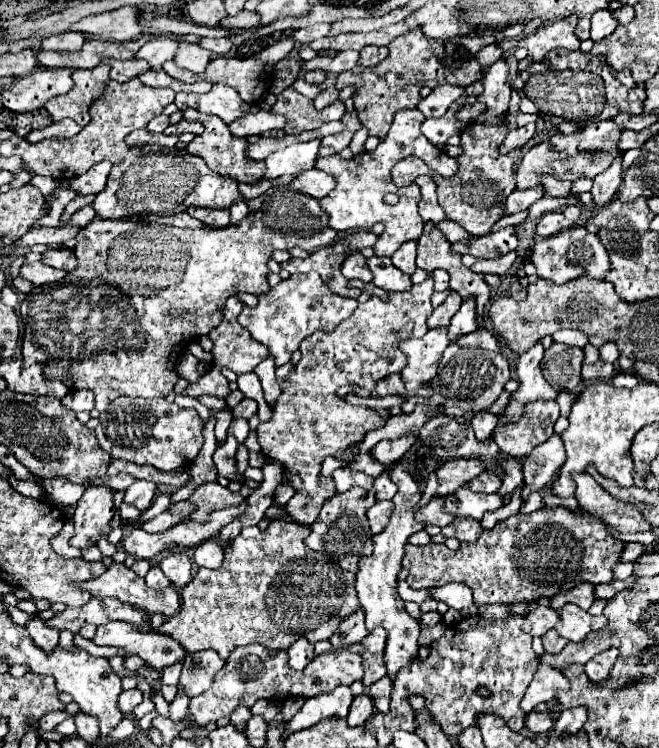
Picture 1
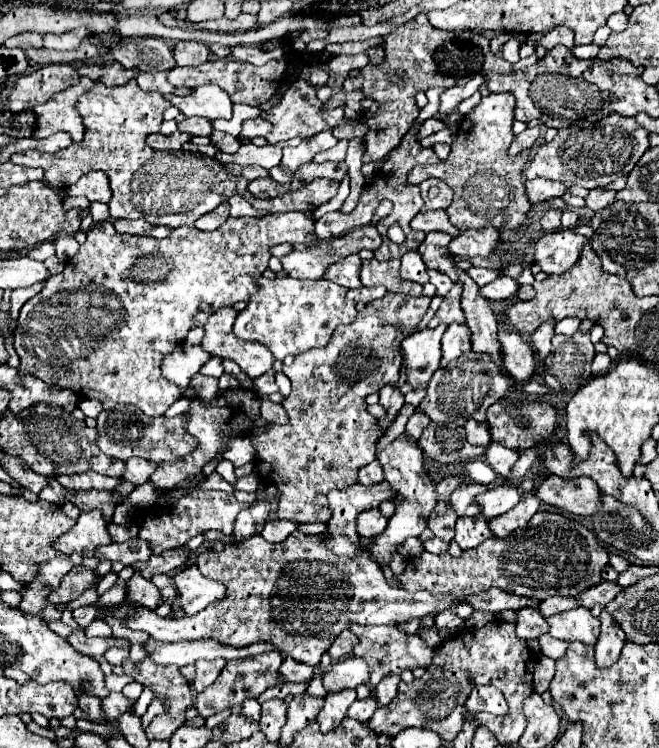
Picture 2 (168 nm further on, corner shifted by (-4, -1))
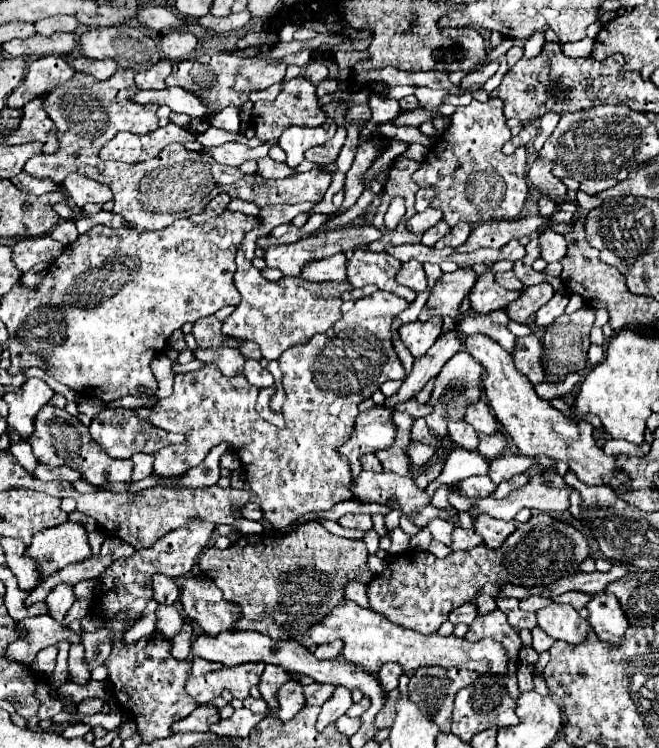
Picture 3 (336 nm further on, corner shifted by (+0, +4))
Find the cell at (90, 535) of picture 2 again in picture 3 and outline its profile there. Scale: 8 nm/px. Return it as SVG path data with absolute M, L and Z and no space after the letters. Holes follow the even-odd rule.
M66 521L54 529L38 531L32 537L32 545L26 549L26 555L42 565L44 577L50 577L54 571L90 557L92 547L88 543L84 523Z

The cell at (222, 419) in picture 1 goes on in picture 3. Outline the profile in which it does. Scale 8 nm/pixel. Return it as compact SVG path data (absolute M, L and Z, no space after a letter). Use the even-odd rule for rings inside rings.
M158 355L154 361L152 361L152 371L156 375L156 381L158 381L158 393L156 397L164 399L173 392L173 379L176 377L174 369L172 369L172 361L166 361L168 357L166 355Z

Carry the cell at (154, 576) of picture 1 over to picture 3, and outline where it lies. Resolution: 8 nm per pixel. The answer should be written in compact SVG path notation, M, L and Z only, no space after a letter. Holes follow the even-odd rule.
M156 573L152 577L152 589L154 589L154 599L162 605L174 605L180 597L178 581L172 577L162 577Z

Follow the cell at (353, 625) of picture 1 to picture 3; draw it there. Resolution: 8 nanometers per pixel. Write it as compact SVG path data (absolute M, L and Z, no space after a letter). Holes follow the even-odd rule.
M332 641L326 645L318 645L314 655L318 659L338 659L342 655L342 641Z

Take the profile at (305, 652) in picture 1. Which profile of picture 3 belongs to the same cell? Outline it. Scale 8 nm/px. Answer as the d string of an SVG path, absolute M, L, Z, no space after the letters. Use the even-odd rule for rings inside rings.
M266 665L264 673L262 673L262 677L260 677L260 685L258 685L258 687L260 687L262 699L268 703L270 709L276 709L276 707L278 707L274 695L276 695L276 691L280 689L280 685L284 685L284 683L290 681L290 679L292 679L290 673L284 671L282 667L278 667L278 665Z

